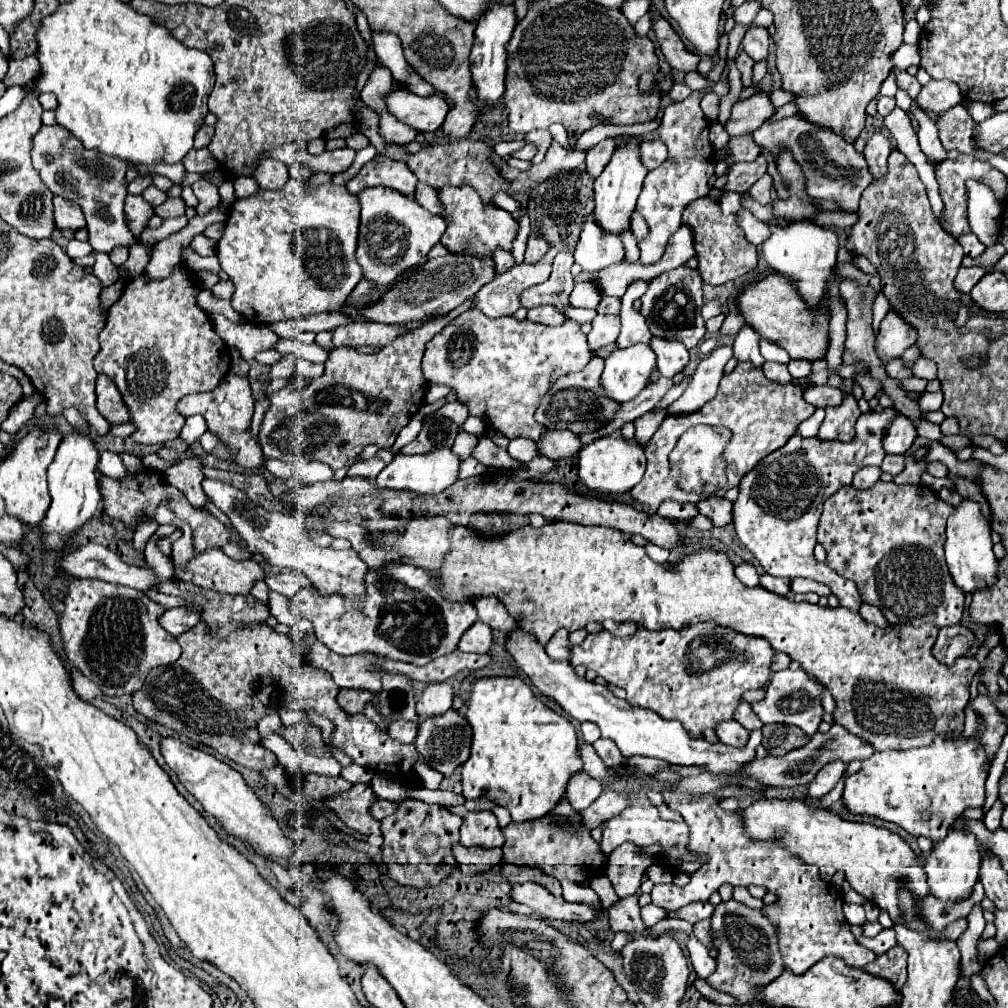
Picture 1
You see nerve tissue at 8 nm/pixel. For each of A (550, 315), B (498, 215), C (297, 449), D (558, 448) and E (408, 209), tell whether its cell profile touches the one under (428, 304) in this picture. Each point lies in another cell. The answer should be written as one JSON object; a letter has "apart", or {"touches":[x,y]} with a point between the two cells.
{"A":"apart","B":{"touches":[470,254]},"C":{"touches":[450,311]},"D":"apart","E":{"touches":[407,273]}}

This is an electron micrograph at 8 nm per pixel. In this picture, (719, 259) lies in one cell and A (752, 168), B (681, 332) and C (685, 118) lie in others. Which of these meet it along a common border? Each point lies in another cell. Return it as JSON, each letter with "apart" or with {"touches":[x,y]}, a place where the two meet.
{"A":{"touches":[712,199]},"B":{"touches":[700,274]},"C":{"touches":[690,204]}}

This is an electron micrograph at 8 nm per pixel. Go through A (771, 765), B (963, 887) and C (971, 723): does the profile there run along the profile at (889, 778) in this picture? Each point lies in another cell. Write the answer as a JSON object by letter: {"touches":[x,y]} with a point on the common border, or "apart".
{"A":{"touches":[870,756]},"B":{"touches":[944,838]},"C":{"touches":[974,734]}}

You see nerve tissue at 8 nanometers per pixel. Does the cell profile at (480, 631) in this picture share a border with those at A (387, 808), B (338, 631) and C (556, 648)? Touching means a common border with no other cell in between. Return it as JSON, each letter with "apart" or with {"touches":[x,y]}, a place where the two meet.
{"A":"apart","B":{"touches":[465,630]},"C":"apart"}

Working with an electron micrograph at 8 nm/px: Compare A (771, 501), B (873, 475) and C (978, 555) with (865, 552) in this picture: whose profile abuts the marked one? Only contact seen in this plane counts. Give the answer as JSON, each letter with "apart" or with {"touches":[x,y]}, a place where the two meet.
{"A":{"touches":[847,578]},"B":{"touches":[864,488]},"C":{"touches":[945,557]}}

